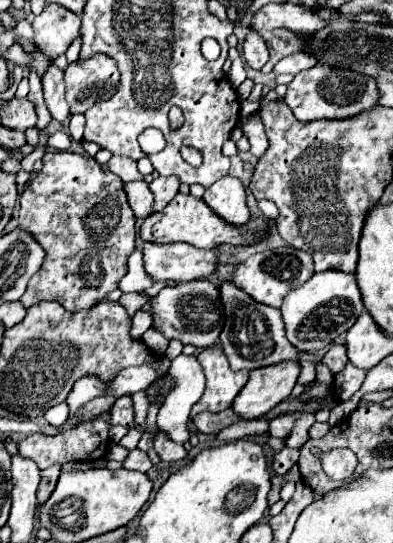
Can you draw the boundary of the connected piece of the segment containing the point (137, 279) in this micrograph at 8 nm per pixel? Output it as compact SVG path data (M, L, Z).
M136 248L128 259L128 274L120 280L118 288L122 292L140 292L144 288L150 288L152 282L148 282L148 278L144 278L143 255L140 248Z

